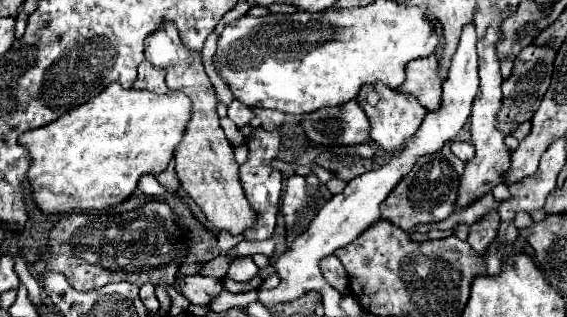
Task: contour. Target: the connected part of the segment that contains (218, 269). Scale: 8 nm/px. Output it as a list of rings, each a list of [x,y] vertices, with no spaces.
[[[219,255],[213,261],[209,261],[209,263],[203,265],[201,275],[209,275],[209,277],[215,277],[215,279],[223,279],[227,275],[229,263],[235,261],[235,259],[237,259],[235,255]]]

